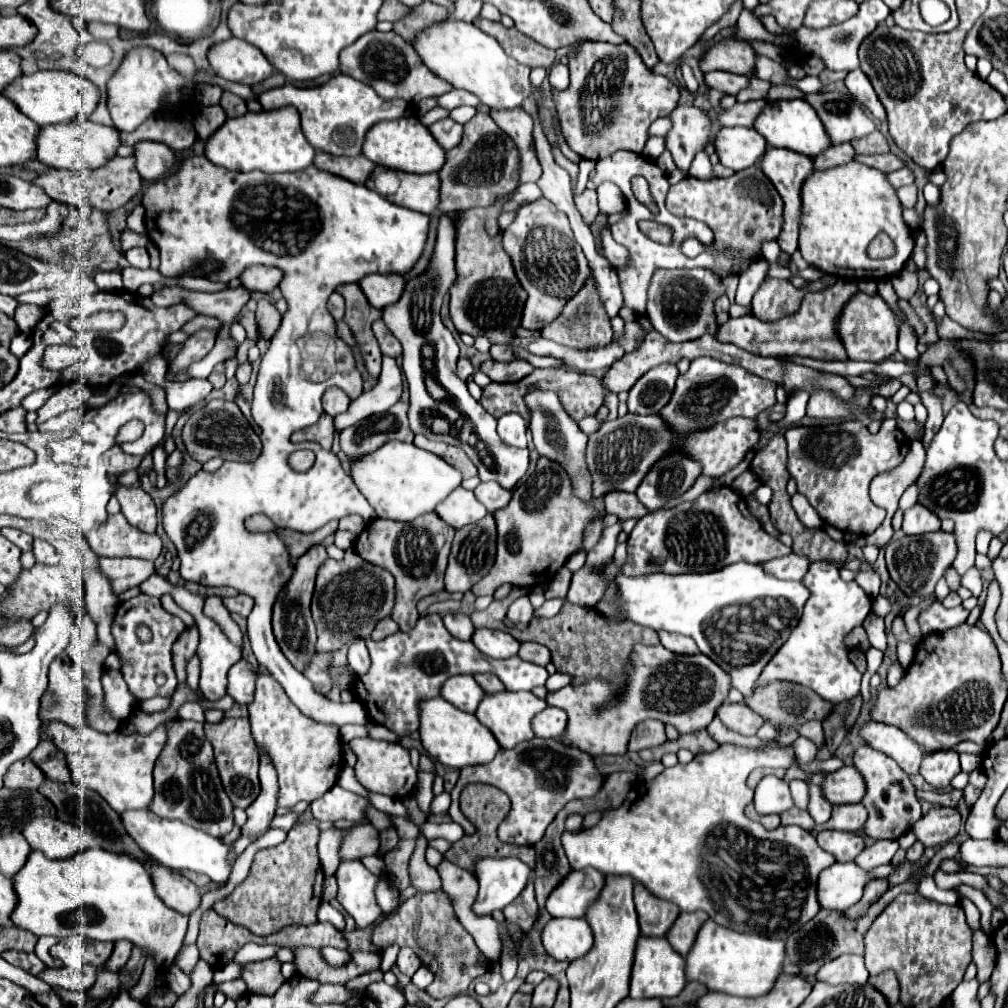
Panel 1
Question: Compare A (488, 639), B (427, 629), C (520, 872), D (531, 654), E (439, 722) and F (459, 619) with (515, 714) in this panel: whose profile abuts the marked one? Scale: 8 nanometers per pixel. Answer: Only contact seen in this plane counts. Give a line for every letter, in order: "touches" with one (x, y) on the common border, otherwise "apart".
A: apart
B: touches (517, 691)
C: apart
D: apart
E: touches (488, 728)
F: apart

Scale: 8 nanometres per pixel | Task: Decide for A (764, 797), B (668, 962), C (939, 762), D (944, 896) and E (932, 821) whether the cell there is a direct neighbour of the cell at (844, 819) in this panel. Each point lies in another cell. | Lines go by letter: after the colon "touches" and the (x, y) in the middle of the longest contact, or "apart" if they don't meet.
A: apart
B: apart
C: apart
D: apart
E: apart

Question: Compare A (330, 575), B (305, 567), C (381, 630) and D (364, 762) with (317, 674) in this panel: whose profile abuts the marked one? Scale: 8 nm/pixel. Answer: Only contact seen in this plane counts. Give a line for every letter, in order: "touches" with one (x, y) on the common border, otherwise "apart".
A: touches (324, 651)
B: touches (308, 659)
C: apart
D: apart

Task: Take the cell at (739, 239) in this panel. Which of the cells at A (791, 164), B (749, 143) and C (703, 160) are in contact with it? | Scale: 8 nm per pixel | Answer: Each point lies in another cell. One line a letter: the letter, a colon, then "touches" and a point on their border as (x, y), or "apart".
A: touches (777, 193)
B: touches (746, 167)
C: touches (701, 179)

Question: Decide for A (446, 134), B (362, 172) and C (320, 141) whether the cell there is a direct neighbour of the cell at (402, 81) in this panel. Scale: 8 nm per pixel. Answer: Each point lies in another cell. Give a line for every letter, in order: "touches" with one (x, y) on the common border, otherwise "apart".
A: apart
B: apart
C: touches (375, 90)

